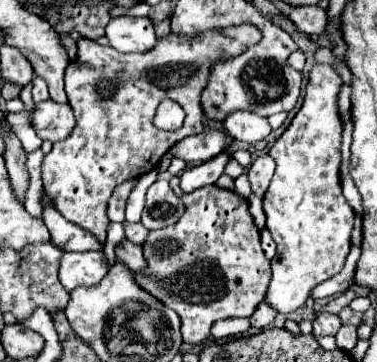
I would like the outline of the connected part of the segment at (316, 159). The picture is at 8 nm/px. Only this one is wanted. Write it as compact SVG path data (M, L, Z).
M315 64L309 72L301 110L269 150L277 168L271 186L263 196L263 210L267 216L267 228L277 242L277 254L271 260L273 276L265 294L265 304L277 314L289 314L305 306L311 290L323 280L339 274L349 254L355 212L347 204L339 182L339 90L341 78L337 72L331 66Z

